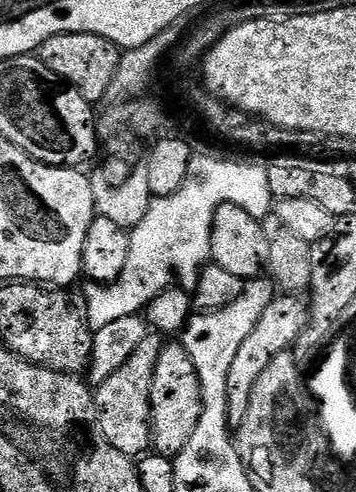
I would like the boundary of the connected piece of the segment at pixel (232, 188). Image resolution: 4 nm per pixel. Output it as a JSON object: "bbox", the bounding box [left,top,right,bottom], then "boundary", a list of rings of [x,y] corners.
{"bbox":[82,154,274,331],"boundary":[[[193,154],[182,189],[170,197],[153,198],[146,217],[131,228],[130,257],[126,257],[126,269],[122,269],[119,279],[115,283],[89,286],[82,311],[92,331],[122,317],[141,314],[158,293],[171,287],[180,287],[189,293],[195,291],[202,268],[212,258],[210,233],[214,213],[227,203],[246,209],[255,219],[267,219],[274,207],[267,166]]]}

